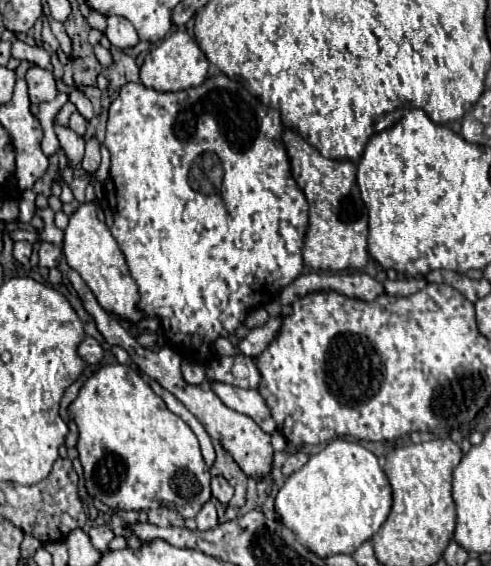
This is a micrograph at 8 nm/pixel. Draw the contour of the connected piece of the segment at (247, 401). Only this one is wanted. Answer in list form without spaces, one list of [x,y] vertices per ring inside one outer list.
[[[211,380],[209,386],[221,398],[221,402],[225,406],[255,420],[263,432],[273,434],[277,430],[275,422],[271,418],[271,412],[257,390],[243,390],[243,388],[235,388],[235,386],[229,386],[225,382],[217,382],[217,380]]]

